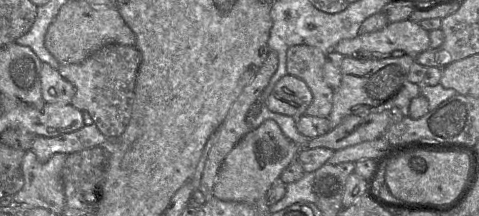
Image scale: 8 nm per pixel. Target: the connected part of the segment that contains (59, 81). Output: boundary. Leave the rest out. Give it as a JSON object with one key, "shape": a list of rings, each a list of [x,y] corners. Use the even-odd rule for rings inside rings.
{"shape":[[[43,62],[40,79],[42,97],[46,103],[71,104],[71,100],[76,91],[75,87],[57,70]]]}

